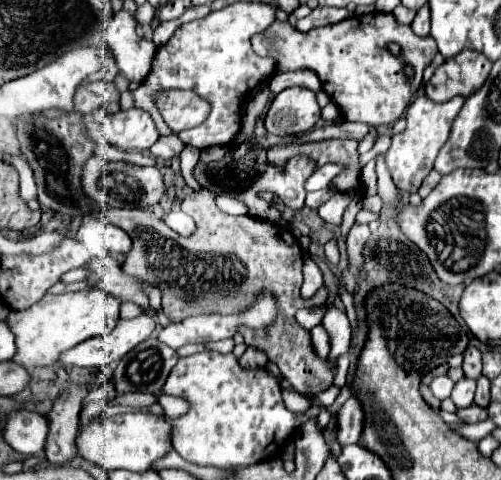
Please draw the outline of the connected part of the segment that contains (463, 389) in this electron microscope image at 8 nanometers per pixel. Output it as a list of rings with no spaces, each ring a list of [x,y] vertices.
[[[462,377],[460,381],[456,381],[450,399],[456,403],[456,407],[468,407],[474,401],[474,391],[476,391],[476,381]]]

